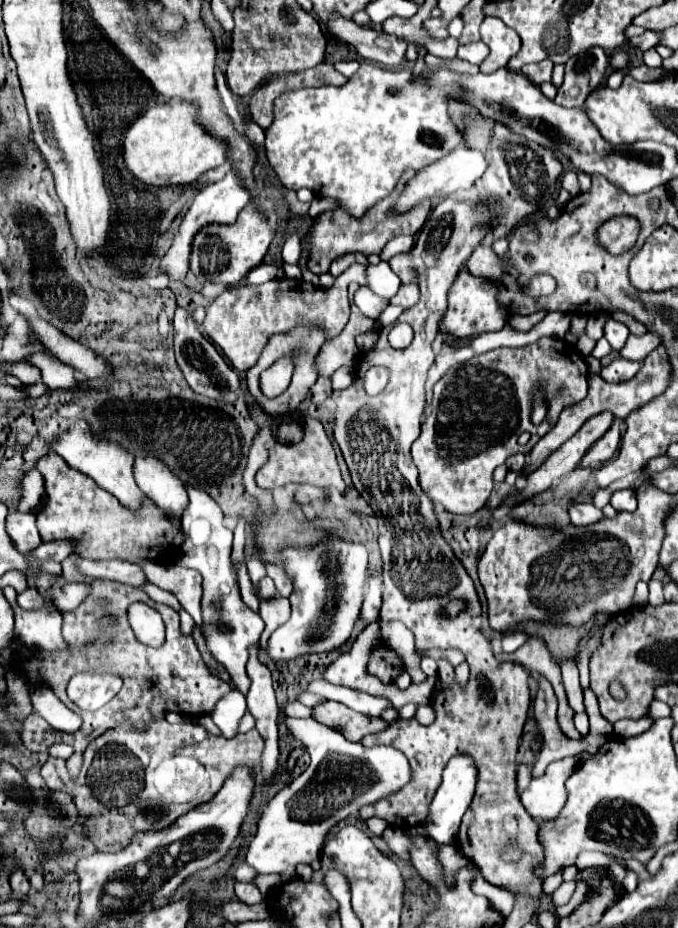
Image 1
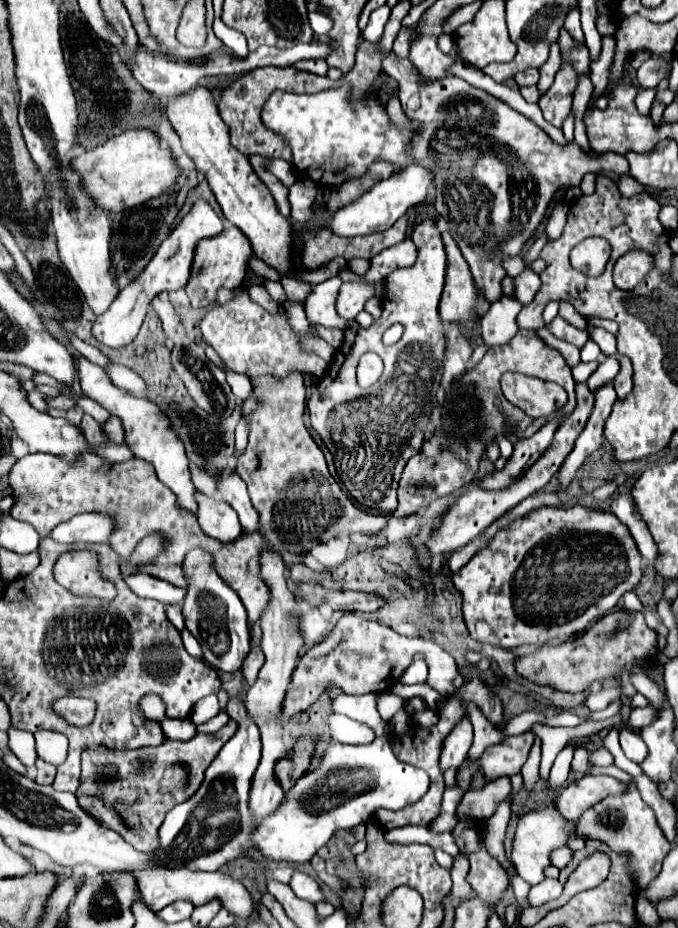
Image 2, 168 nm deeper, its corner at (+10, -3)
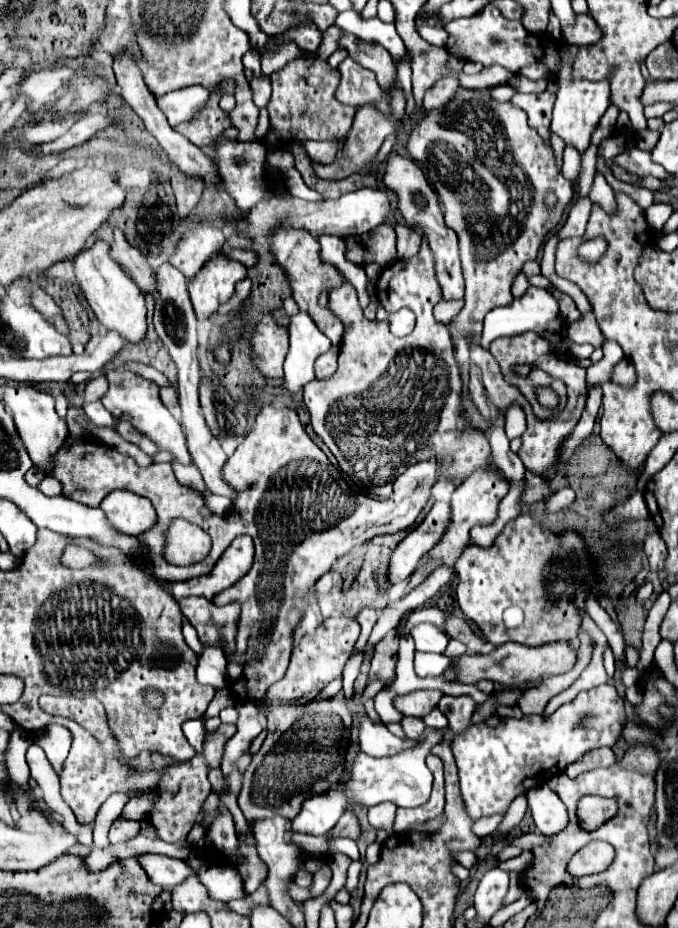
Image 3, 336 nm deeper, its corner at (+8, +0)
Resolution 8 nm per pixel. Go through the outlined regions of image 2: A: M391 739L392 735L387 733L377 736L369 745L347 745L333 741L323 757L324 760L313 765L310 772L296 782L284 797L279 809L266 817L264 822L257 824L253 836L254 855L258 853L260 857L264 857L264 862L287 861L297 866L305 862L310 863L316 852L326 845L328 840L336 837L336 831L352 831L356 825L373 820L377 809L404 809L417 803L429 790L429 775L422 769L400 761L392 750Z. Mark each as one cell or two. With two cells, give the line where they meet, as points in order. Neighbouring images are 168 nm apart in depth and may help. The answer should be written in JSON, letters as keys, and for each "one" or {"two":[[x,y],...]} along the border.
{"A":"one"}

